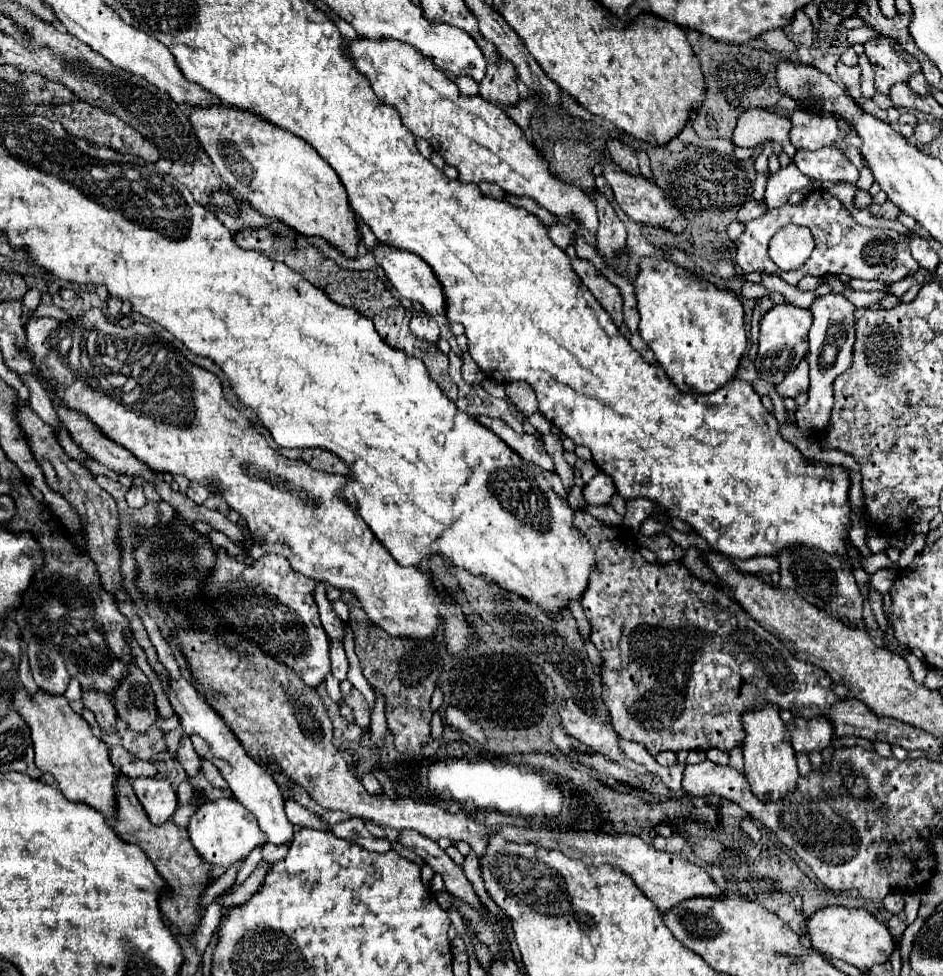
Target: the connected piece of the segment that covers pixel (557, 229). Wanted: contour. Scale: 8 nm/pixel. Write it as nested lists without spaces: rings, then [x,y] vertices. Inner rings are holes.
[[[553,224],[553,226],[549,226],[549,236],[551,236],[551,240],[553,240],[561,250],[567,250],[567,246],[571,244],[573,232],[571,232],[571,228],[565,226],[565,224]]]

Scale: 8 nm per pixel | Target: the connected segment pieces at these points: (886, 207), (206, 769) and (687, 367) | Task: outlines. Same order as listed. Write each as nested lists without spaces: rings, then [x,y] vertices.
[[[889,200],[885,204],[871,204],[869,212],[877,218],[891,218],[891,220],[895,220],[899,216],[899,208],[893,206]]]
[[[201,758],[201,772],[203,772],[203,776],[205,776],[213,786],[217,786],[217,788],[227,788],[227,786],[225,786],[225,780],[223,780],[221,774],[219,774],[219,770],[217,770],[209,760],[205,760],[205,758]]]
[[[641,258],[635,280],[639,334],[683,392],[709,394],[727,384],[747,348],[741,298],[665,260]]]

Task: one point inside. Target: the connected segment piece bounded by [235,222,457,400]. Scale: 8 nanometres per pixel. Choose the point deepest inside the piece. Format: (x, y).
(363, 290)

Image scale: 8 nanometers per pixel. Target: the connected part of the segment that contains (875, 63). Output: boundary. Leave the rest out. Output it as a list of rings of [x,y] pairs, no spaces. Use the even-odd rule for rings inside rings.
[[[887,36],[867,40],[865,56],[875,70],[875,88],[881,94],[889,94],[889,88],[897,82],[905,84],[905,78],[909,78],[909,74],[921,72],[919,62],[911,54],[905,54],[897,42]]]

